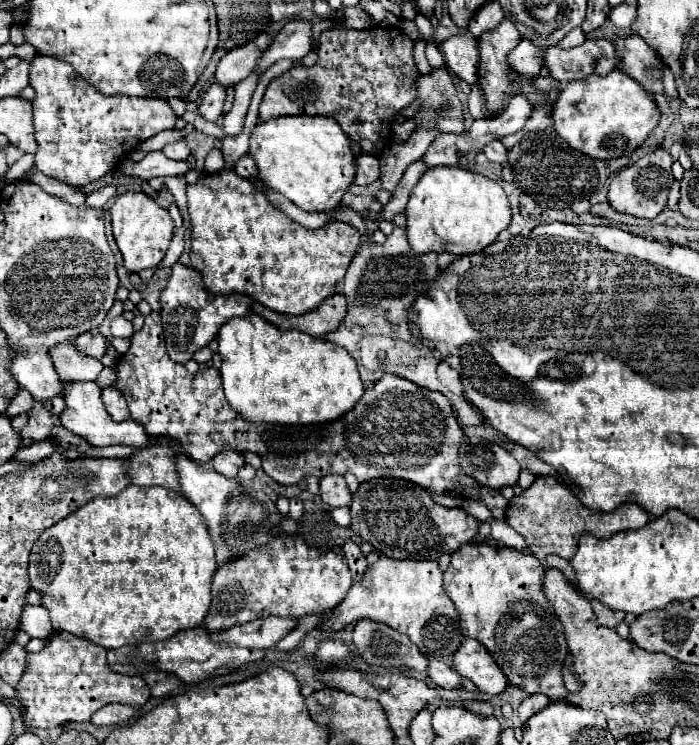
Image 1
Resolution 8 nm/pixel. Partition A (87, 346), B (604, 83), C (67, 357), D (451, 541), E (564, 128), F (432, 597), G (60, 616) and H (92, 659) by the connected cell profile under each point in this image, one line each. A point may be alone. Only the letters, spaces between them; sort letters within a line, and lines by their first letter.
A
B E
C
D
F
G
H

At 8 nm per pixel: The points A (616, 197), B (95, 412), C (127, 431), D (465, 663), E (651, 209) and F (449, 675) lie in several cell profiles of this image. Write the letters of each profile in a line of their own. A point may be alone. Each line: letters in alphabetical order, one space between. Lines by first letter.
A E
B C
D
F

